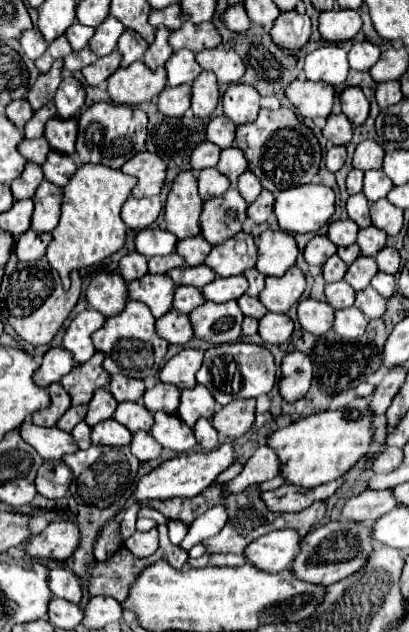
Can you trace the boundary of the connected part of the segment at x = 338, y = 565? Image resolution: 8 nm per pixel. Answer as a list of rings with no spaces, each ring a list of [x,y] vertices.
[[[329,521],[321,525],[319,529],[311,531],[311,535],[305,535],[301,543],[301,553],[293,561],[293,571],[299,579],[309,583],[323,583],[331,585],[335,581],[345,579],[347,575],[353,575],[355,571],[363,569],[363,563],[367,563],[367,555],[373,551],[373,539],[371,539],[371,527],[365,523],[347,523],[347,521]]]

